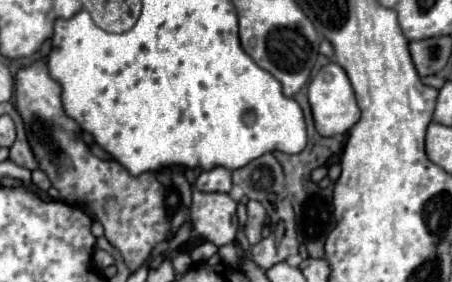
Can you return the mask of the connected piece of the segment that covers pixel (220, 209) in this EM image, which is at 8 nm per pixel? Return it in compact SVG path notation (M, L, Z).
M193 190L191 226L203 238L217 246L235 242L237 234L237 202L229 194L211 192L205 194Z

